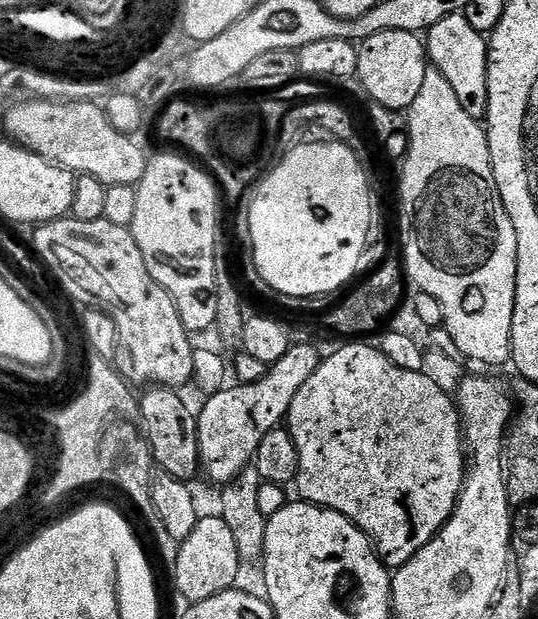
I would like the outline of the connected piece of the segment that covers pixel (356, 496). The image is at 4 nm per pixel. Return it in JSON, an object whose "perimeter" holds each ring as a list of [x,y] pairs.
{"perimeter":[[[347,342],[344,348],[336,350],[332,356],[324,355],[320,359],[317,370],[297,390],[297,398],[287,411],[285,427],[290,432],[293,442],[297,446],[297,458],[299,459],[298,475],[295,477],[294,487],[299,487],[299,492],[304,501],[316,504],[329,510],[337,510],[337,514],[345,514],[371,539],[375,552],[381,557],[388,569],[394,570],[401,567],[417,550],[421,550],[435,537],[442,528],[447,525],[447,520],[453,514],[455,503],[459,501],[459,491],[463,488],[463,482],[467,475],[468,457],[465,455],[463,442],[463,425],[459,418],[459,410],[454,399],[447,397],[447,392],[435,380],[427,377],[426,371],[410,372],[401,370],[401,366],[393,366],[385,354],[381,354],[378,347],[371,342]]]}

